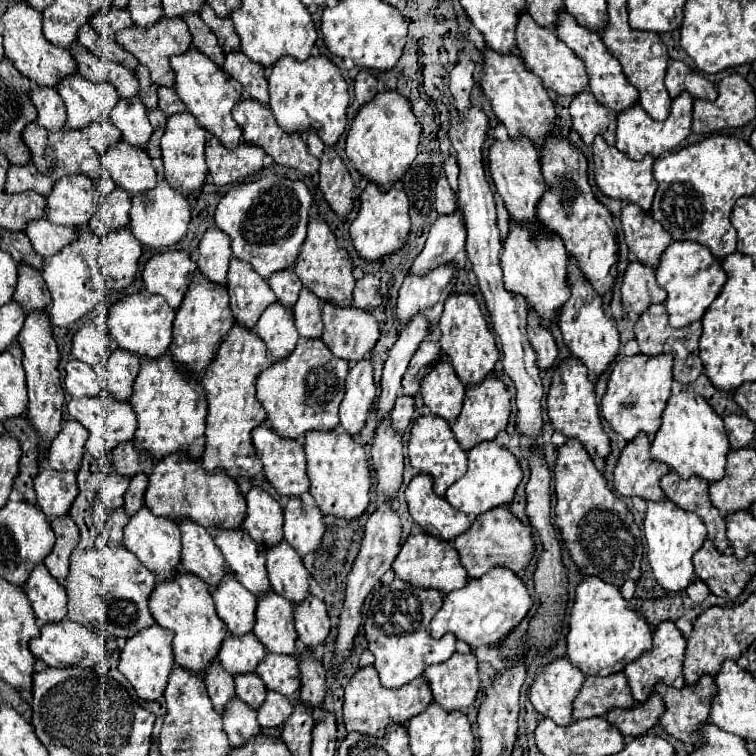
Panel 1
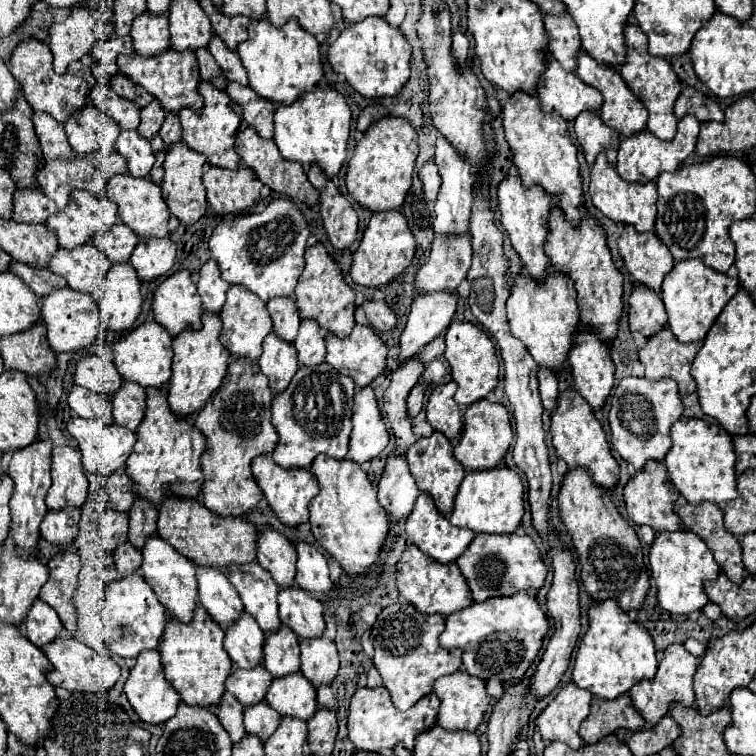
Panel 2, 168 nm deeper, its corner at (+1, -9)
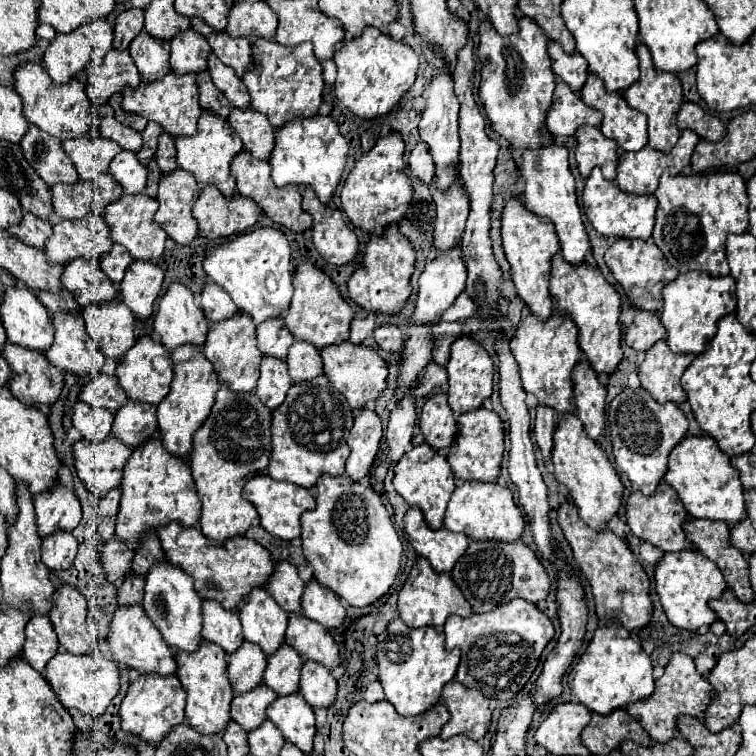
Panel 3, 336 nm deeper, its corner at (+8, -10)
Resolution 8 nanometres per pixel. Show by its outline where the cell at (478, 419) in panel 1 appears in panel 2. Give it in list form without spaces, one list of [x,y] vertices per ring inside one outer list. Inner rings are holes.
[[[486,399],[476,401],[464,413],[462,437],[454,445],[454,457],[464,465],[466,471],[488,471],[498,467],[504,461],[506,451],[512,445],[512,421],[510,411],[500,403],[490,403]]]

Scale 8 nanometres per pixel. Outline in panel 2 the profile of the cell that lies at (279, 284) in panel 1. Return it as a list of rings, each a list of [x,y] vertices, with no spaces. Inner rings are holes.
[[[278,297],[268,301],[268,313],[274,323],[274,333],[282,337],[286,343],[294,343],[298,327],[300,327],[300,317],[296,309],[296,301],[290,297]]]

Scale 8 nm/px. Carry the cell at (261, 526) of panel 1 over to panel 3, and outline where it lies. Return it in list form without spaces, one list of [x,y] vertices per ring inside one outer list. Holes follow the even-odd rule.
[[[275,562],[275,570],[265,584],[267,592],[277,600],[277,604],[287,612],[301,612],[301,588],[303,580],[297,574],[297,568],[291,562]]]

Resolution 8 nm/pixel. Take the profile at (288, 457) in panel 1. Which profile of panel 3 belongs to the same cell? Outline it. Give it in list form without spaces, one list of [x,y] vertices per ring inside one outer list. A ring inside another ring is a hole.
[[[255,474],[253,478],[249,478],[243,486],[243,496],[249,498],[249,502],[253,502],[253,506],[257,508],[261,526],[269,534],[283,538],[283,540],[293,540],[301,534],[299,518],[305,510],[313,510],[315,506],[315,498],[307,488],[291,484],[291,482],[277,482],[267,474]]]

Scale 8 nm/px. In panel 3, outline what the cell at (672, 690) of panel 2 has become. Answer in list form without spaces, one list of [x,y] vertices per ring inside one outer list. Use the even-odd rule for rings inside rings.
[[[675,652],[675,654],[671,654],[663,676],[655,680],[655,694],[629,704],[625,710],[629,712],[631,718],[637,718],[641,722],[641,726],[647,730],[647,734],[653,740],[665,742],[665,740],[673,738],[675,720],[681,714],[689,714],[689,716],[701,716],[703,714],[705,706],[711,700],[711,694],[713,694],[713,688],[707,682],[707,678],[697,672],[693,658],[687,654],[681,654],[681,652]]]

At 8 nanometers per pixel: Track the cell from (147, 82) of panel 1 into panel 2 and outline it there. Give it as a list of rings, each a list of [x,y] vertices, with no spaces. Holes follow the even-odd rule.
[[[152,101],[146,109],[142,109],[142,111],[140,111],[140,117],[142,117],[142,121],[140,121],[138,133],[140,133],[140,137],[144,137],[146,141],[150,141],[152,137],[156,137],[156,135],[158,135],[160,125],[164,123],[166,113],[164,113],[164,109],[160,107],[160,103],[158,103],[158,101]]]

